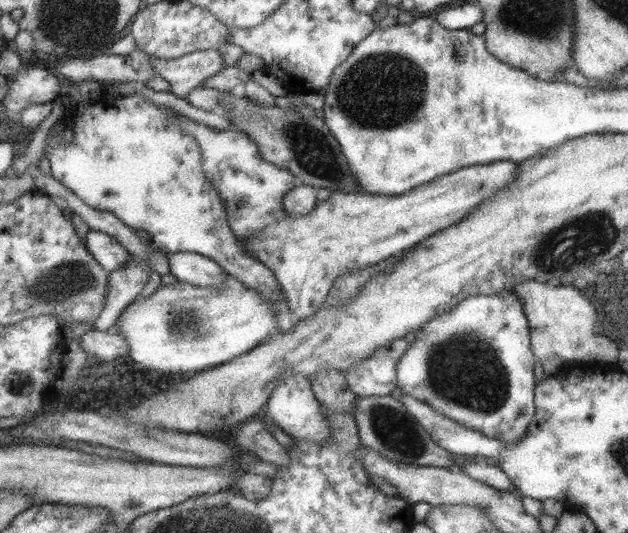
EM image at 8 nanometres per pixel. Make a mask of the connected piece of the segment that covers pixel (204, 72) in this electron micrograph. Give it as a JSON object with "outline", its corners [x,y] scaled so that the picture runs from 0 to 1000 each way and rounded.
{"outline":[[[341,92],[311,94],[275,111],[234,105],[244,139],[269,158],[269,173],[280,184],[295,186],[307,165],[355,126],[352,101]]]}

